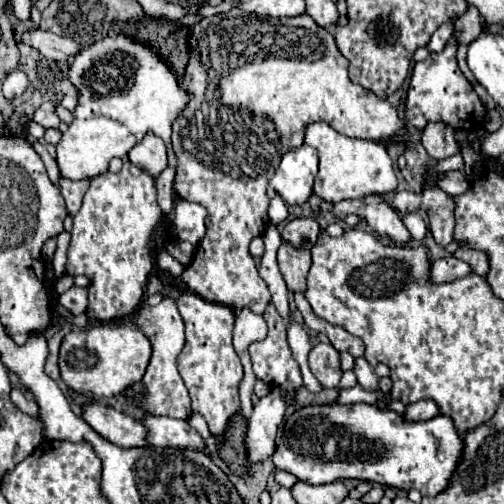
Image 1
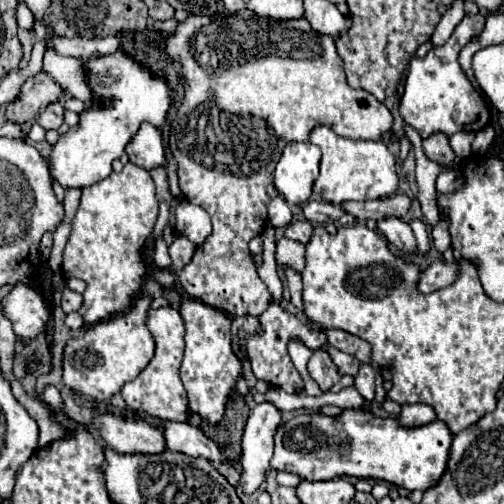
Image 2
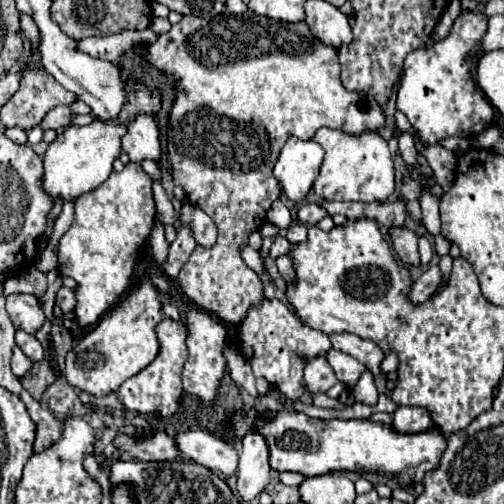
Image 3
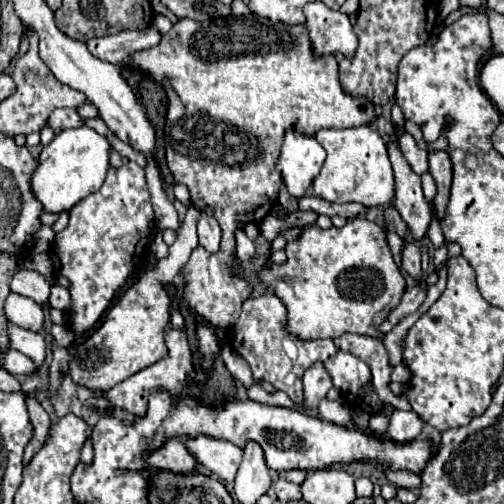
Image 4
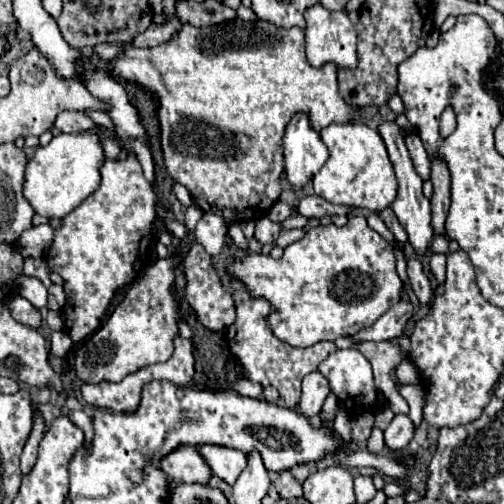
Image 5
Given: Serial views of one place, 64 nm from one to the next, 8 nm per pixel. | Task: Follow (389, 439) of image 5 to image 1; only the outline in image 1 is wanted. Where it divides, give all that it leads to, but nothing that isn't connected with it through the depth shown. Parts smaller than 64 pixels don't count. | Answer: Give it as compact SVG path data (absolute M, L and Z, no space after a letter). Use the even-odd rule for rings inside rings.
M418 400L414 404L408 404L408 408L406 408L406 418L414 420L414 422L430 420L436 414L440 414L440 410L438 410L438 406L436 406L434 400Z

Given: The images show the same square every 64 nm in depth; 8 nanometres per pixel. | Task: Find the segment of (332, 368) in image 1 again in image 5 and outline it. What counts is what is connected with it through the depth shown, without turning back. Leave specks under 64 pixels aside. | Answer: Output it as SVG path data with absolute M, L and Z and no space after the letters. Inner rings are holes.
M318 370L304 376L304 380L302 380L302 400L300 400L302 414L308 416L308 418L318 414L326 396L328 396L328 392L330 392L328 380L324 376L320 376Z

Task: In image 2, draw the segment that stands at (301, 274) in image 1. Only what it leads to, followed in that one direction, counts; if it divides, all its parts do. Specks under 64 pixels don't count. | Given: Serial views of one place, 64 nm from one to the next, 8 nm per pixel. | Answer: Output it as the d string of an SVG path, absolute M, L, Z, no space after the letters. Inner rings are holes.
M288 238L278 240L278 246L276 246L276 262L278 262L279 266L290 266L301 274L305 267L304 256L305 246L300 244L300 242L294 242L294 240L288 240Z

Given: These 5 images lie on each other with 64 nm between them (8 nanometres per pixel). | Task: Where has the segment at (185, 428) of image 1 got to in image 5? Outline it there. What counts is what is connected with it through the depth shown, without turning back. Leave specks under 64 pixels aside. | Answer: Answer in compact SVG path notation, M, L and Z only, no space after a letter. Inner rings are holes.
M198 444L196 448L198 448L200 456L204 456L210 470L218 478L226 480L228 484L234 484L238 474L246 466L246 454L236 448L224 448L224 446L216 446L216 444Z

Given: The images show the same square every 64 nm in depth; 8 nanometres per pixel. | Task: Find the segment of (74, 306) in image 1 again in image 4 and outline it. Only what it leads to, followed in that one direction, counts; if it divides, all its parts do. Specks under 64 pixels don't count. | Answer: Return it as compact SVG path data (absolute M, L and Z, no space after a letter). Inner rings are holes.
M58 284L52 286L52 294L50 294L50 306L52 308L60 308L60 310L68 310L70 308L70 292Z

